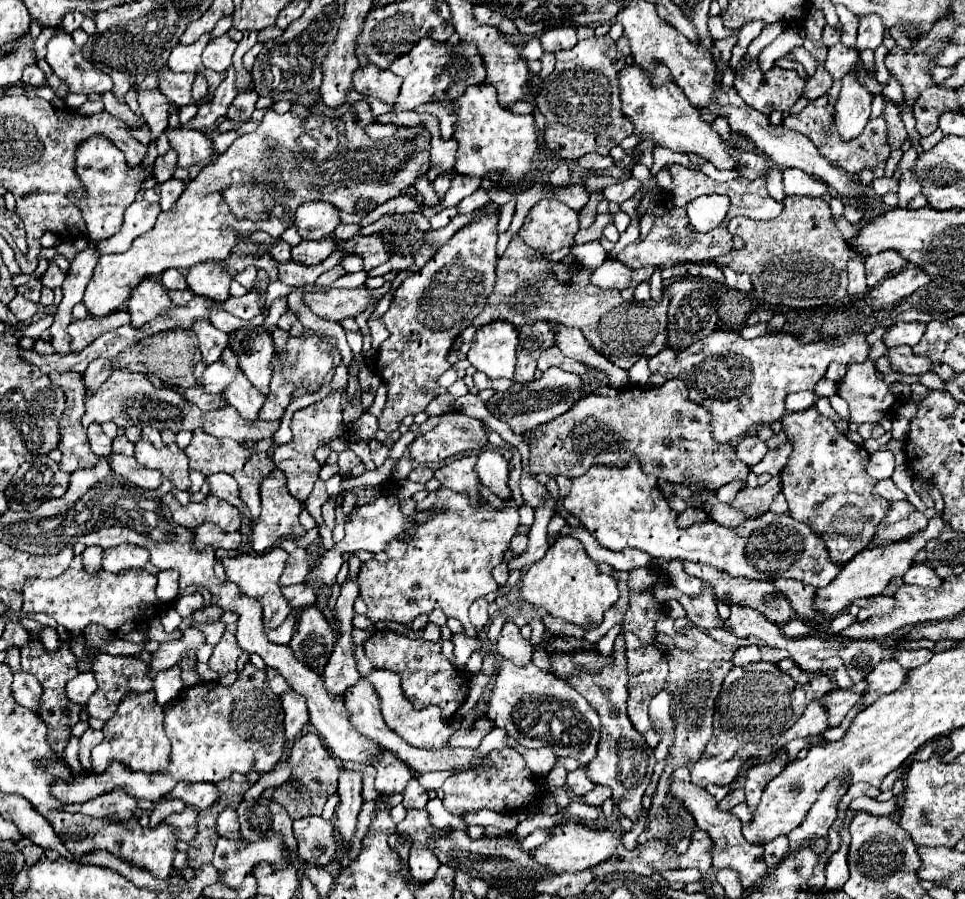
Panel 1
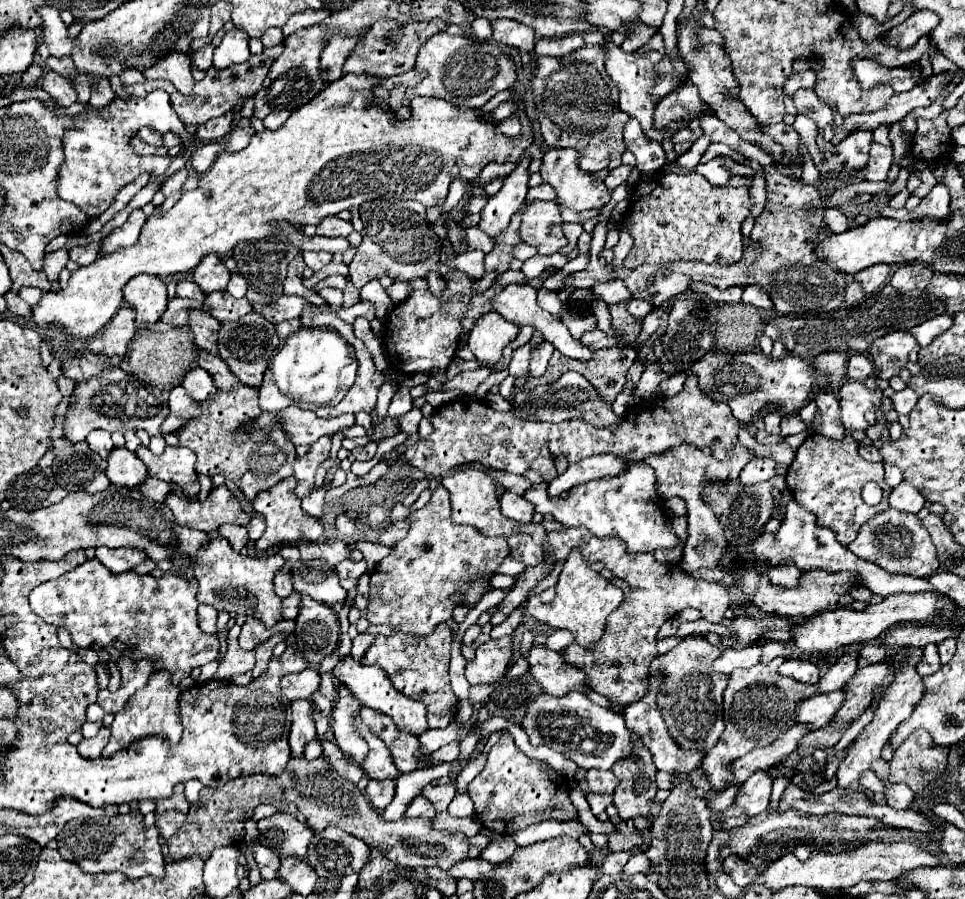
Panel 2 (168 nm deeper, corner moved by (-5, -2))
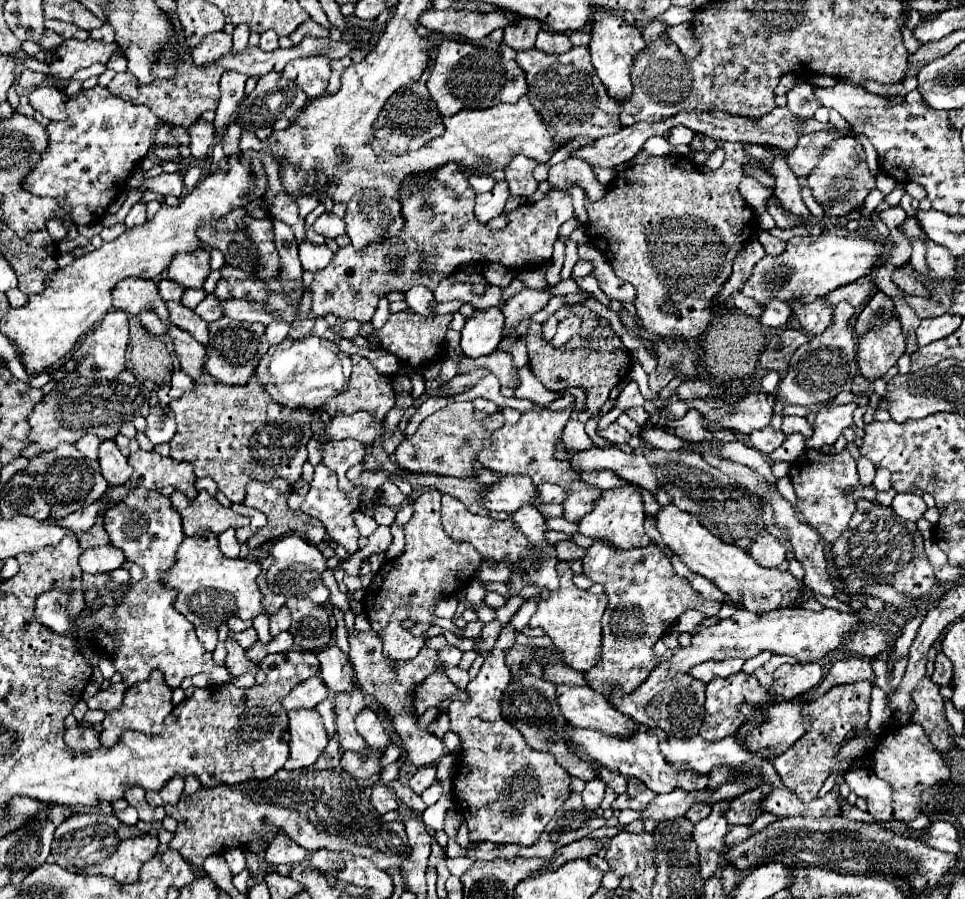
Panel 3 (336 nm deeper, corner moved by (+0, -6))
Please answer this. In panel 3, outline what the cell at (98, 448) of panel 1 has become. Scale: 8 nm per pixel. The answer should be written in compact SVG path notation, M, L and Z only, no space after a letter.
M83 435L83 437L75 443L75 447L77 447L85 457L89 457L89 459L97 459L99 443L101 443L99 437L95 437L95 435Z

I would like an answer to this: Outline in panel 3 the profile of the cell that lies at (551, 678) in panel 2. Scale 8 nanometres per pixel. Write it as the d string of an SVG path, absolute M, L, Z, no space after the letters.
M557 685L557 703L565 719L575 727L595 729L611 737L629 737L639 729L639 723L629 715L623 715L589 685L569 687Z

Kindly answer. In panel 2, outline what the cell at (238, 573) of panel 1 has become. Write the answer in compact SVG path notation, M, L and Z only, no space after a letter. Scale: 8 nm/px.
M214 533L208 547L196 555L194 563L194 575L198 579L198 603L212 605L218 611L254 615L266 627L274 627L278 621L282 621L282 599L274 591L274 575L280 571L284 561L286 559L280 555L242 557L224 537Z

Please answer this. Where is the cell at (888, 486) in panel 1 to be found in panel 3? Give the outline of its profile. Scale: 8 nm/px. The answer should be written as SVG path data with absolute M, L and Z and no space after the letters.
M897 493L891 507L901 519L909 519L909 521L919 521L927 511L925 501L913 493Z

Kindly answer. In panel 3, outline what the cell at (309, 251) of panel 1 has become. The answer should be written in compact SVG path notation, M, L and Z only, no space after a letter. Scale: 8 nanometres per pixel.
M303 239L299 243L299 257L301 257L303 269L315 273L315 271L327 267L327 263L333 257L333 251L327 245L313 245L307 239Z

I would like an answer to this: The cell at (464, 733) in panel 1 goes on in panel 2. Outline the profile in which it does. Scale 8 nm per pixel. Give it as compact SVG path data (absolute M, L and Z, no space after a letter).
M452 741L452 743L444 745L444 747L440 747L438 751L434 751L434 753L432 753L432 759L434 759L436 763L444 763L444 761L456 761L458 753L460 753L460 741Z

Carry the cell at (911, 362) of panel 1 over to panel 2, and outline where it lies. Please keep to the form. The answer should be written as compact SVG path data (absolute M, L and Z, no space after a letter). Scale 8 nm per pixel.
M894 331L876 339L876 343L872 343L872 347L868 349L876 375L880 375L882 379L892 379L894 375L898 375L900 369L906 367L910 351L916 345L916 339L908 331Z

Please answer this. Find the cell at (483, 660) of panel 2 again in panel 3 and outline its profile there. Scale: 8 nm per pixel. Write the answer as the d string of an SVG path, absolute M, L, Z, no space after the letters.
M505 625L495 649L485 659L479 675L467 685L469 701L449 705L449 729L461 739L457 775L453 777L453 801L469 829L469 841L493 841L499 845L533 845L555 811L567 801L571 789L569 773L557 765L551 753L531 749L523 735L503 719L501 699L511 681L505 665L505 649L515 643L517 631Z

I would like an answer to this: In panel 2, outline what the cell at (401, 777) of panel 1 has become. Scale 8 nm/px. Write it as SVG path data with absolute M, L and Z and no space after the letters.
M358 719L358 733L368 741L368 757L364 761L364 769L368 773L370 779L376 781L386 781L386 779L396 779L400 775L400 771L396 769L392 755L388 751L388 747L384 747L384 743L380 739L376 739L376 735L372 735L372 731L368 731L368 727L362 727L364 723Z

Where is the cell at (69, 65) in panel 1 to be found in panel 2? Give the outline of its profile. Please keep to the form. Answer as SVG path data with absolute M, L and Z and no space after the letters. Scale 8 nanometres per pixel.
M46 7L44 11L40 11L42 19L44 19L44 35L42 41L48 45L50 53L58 59L62 57L70 57L76 45L76 39L70 37L68 33L68 25L60 19L60 13L54 7Z

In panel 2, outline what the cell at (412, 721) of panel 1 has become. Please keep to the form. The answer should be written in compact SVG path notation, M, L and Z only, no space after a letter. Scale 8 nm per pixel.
M346 657L340 665L334 667L334 675L336 675L336 679L340 679L342 683L348 683L348 687L352 687L352 693L356 693L360 703L364 703L366 707L370 707L374 711L380 711L380 713L388 715L400 731L412 733L416 737L420 737L424 731L428 731L426 705L420 703L420 701L414 701L410 697L404 697L400 691L396 691L390 677L386 675L386 671L382 667L376 667L376 665L366 667L366 665L356 663L352 657Z

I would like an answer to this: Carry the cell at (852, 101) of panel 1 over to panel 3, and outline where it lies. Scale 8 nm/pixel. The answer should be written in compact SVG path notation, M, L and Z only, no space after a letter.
M829 143L825 159L821 159L813 171L809 173L807 185L815 197L815 201L823 207L823 211L831 217L841 217L851 211L863 207L865 197L871 189L875 189L875 177L867 169L865 151L861 143Z

